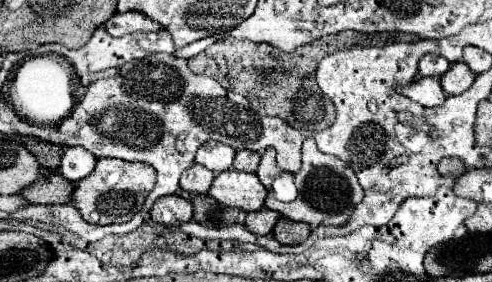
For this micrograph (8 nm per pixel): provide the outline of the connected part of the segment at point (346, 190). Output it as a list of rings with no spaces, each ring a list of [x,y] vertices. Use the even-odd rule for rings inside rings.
[[[308,137],[304,141],[302,167],[296,173],[296,185],[298,185],[298,197],[292,203],[282,203],[276,197],[268,197],[266,207],[274,209],[276,213],[284,215],[286,219],[304,221],[312,227],[318,227],[318,225],[336,225],[338,227],[338,225],[344,225],[348,221],[352,209],[356,207],[356,203],[362,201],[362,197],[364,197],[364,191],[362,191],[352,167],[348,167],[338,157],[322,153],[316,147],[312,137]]]

